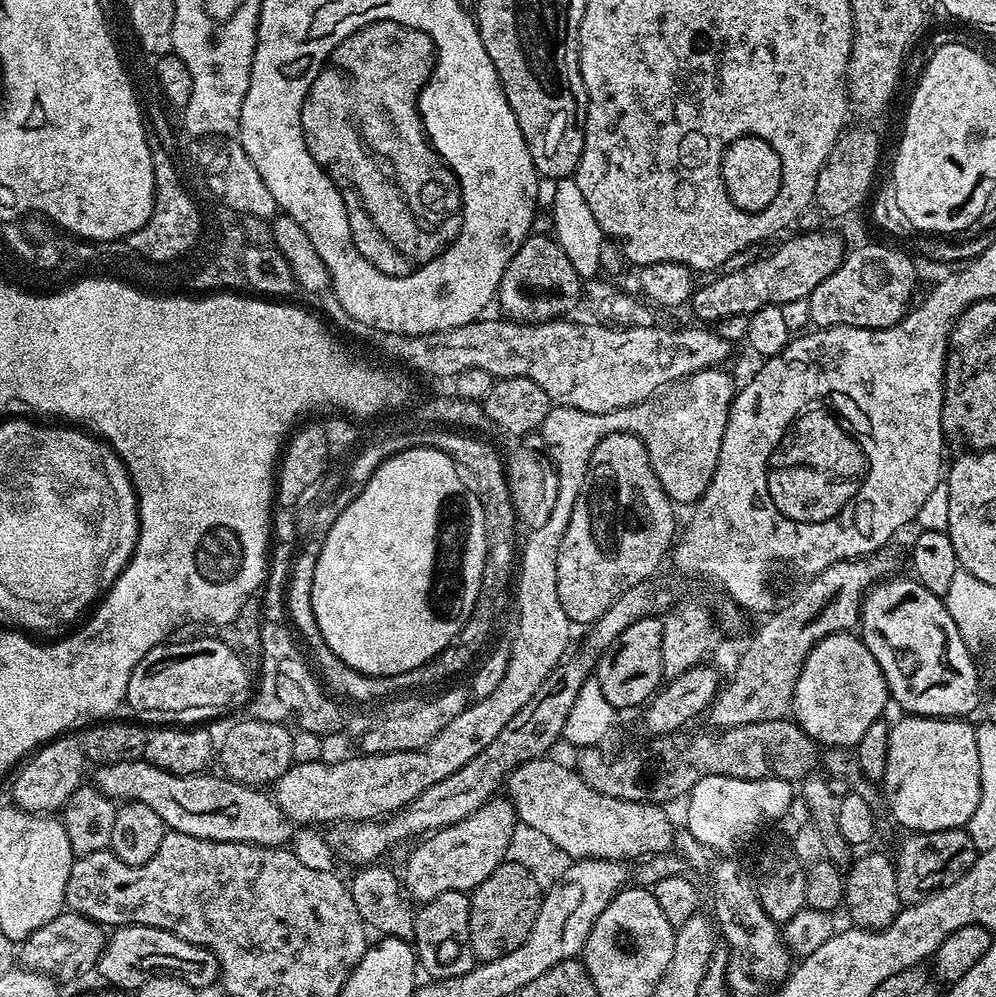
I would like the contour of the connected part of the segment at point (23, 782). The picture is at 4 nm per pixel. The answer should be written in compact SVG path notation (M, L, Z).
M64 734L50 740L15 773L17 776L12 784L11 803L25 812L55 813L63 809L70 794L74 794L74 790L80 787L85 779L84 768L86 769L84 747L75 735L72 737L72 734Z

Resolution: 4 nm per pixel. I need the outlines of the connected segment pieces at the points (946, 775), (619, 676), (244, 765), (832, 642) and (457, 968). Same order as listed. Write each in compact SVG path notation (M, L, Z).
M909 716L890 727L882 796L892 816L914 832L964 828L980 797L976 729L964 718Z
M659 615L643 616L638 622L626 626L626 630L618 634L615 642L600 653L594 669L594 679L598 682L598 686L602 686L602 694L606 694L606 702L610 702L612 708L639 709L647 705L661 687L665 679L662 670L663 625L664 621Z
M245 718L240 720L228 733L224 736L224 745L218 748L218 764L222 769L223 775L230 780L236 780L240 784L251 784L253 786L272 786L282 774L286 774L286 770L292 767L294 761L294 742L292 741L293 729L291 727L275 724L274 722L262 722L261 720L253 720Z
M835 632L822 638L810 650L804 659L796 689L792 695L791 715L811 740L820 746L846 748L854 746L866 734L866 730L875 720L885 715L884 707L889 707L890 697L878 662L874 662L874 654L864 645L859 635L852 632Z
M467 892L438 894L433 900L421 903L416 912L414 951L419 967L429 972L431 979L444 980L465 975L478 961L470 942L470 906Z

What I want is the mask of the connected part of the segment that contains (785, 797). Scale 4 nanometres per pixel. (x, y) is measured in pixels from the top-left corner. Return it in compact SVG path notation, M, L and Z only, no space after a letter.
M707 776L688 793L688 824L686 830L696 839L697 845L717 848L720 854L728 854L731 848L744 844L759 828L780 820L792 804L793 785L777 776L761 780Z

